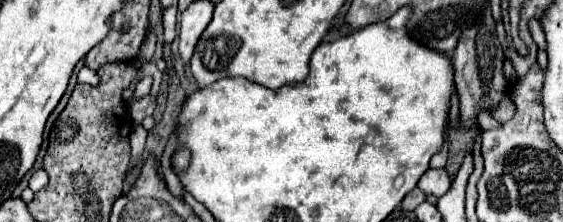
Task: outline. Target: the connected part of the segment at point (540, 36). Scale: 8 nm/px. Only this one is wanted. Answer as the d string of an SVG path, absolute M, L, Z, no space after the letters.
M536 19L530 20L529 28L532 34L532 38L534 42L536 42L537 46L542 50L546 50L547 44L545 34L539 21Z

